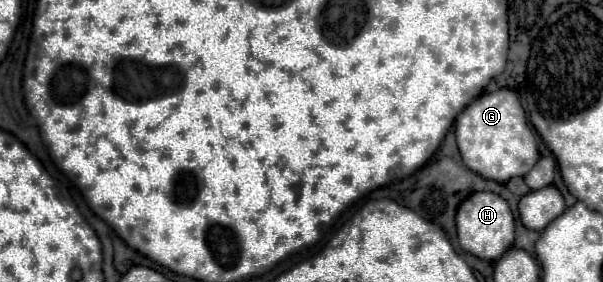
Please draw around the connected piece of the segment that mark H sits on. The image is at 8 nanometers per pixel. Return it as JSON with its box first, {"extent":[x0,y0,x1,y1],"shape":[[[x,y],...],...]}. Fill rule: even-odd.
{"extent":[455,191,515,261],"shape":[[[481,191],[467,197],[457,209],[455,223],[457,223],[457,237],[461,249],[487,261],[499,259],[511,247],[515,237],[515,221],[509,205],[505,203],[505,199],[501,199],[491,191]]]}

